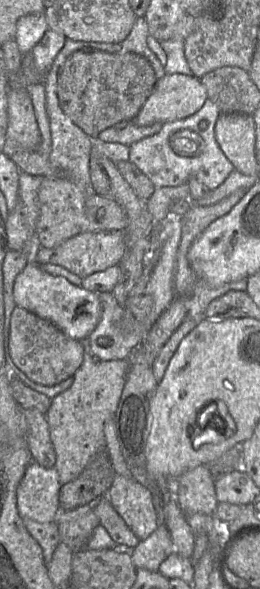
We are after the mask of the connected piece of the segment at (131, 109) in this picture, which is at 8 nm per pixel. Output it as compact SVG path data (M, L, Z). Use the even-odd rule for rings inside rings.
M84 48L66 58L57 79L57 95L67 117L95 140L102 131L120 122L133 120L157 81L153 67L139 54L107 53Z

